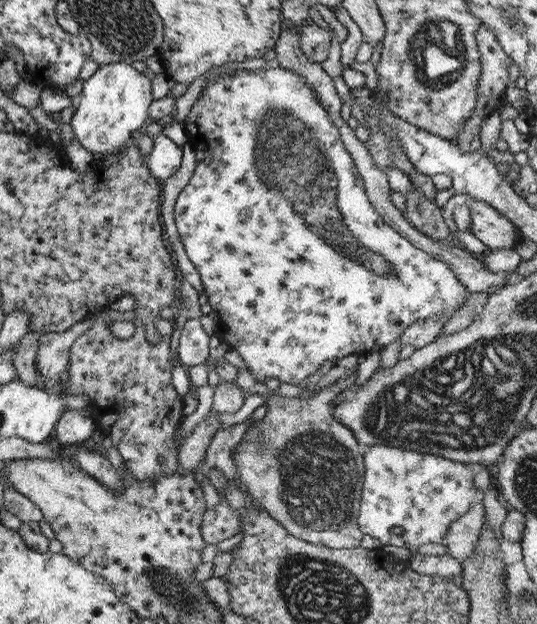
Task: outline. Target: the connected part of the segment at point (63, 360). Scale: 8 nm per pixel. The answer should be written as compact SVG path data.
M92 316L82 319L63 332L48 331L40 336L34 365L49 385L63 381L69 362L70 346L91 326L91 318Z

